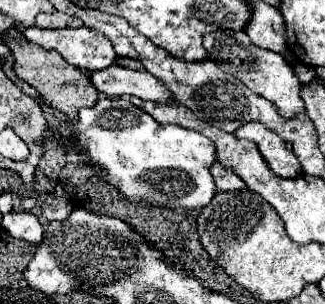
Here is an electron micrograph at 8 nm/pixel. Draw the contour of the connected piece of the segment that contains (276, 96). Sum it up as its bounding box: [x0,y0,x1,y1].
[204,31,306,119]

